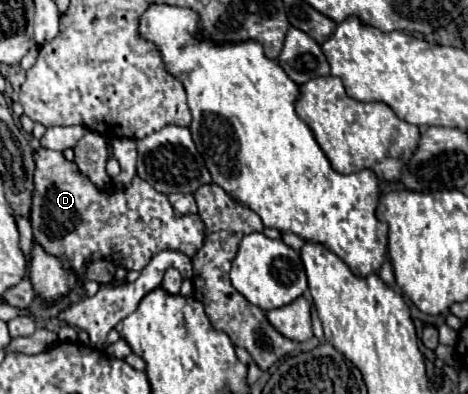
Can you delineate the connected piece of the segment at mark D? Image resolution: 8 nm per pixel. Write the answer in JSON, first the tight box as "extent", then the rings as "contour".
{"extent":[30,147,204,273],"contour":[[[40,147],[34,153],[34,161],[36,161],[36,171],[34,171],[34,195],[32,195],[32,215],[30,215],[30,223],[32,223],[32,231],[34,231],[34,241],[40,243],[48,253],[56,255],[62,259],[62,263],[66,267],[70,267],[76,273],[84,273],[84,263],[88,259],[94,257],[102,257],[104,253],[112,259],[114,263],[118,263],[120,259],[124,259],[124,267],[126,269],[134,269],[134,271],[142,271],[150,257],[164,251],[164,249],[174,249],[174,251],[182,251],[188,257],[194,257],[194,253],[202,247],[204,241],[204,225],[200,221],[198,215],[176,215],[168,197],[164,193],[154,191],[154,187],[150,187],[144,179],[140,179],[138,175],[134,177],[132,185],[128,189],[124,189],[122,193],[114,193],[114,191],[100,191],[96,189],[76,167],[76,163],[66,161],[62,153],[58,151],[50,151]]]}

